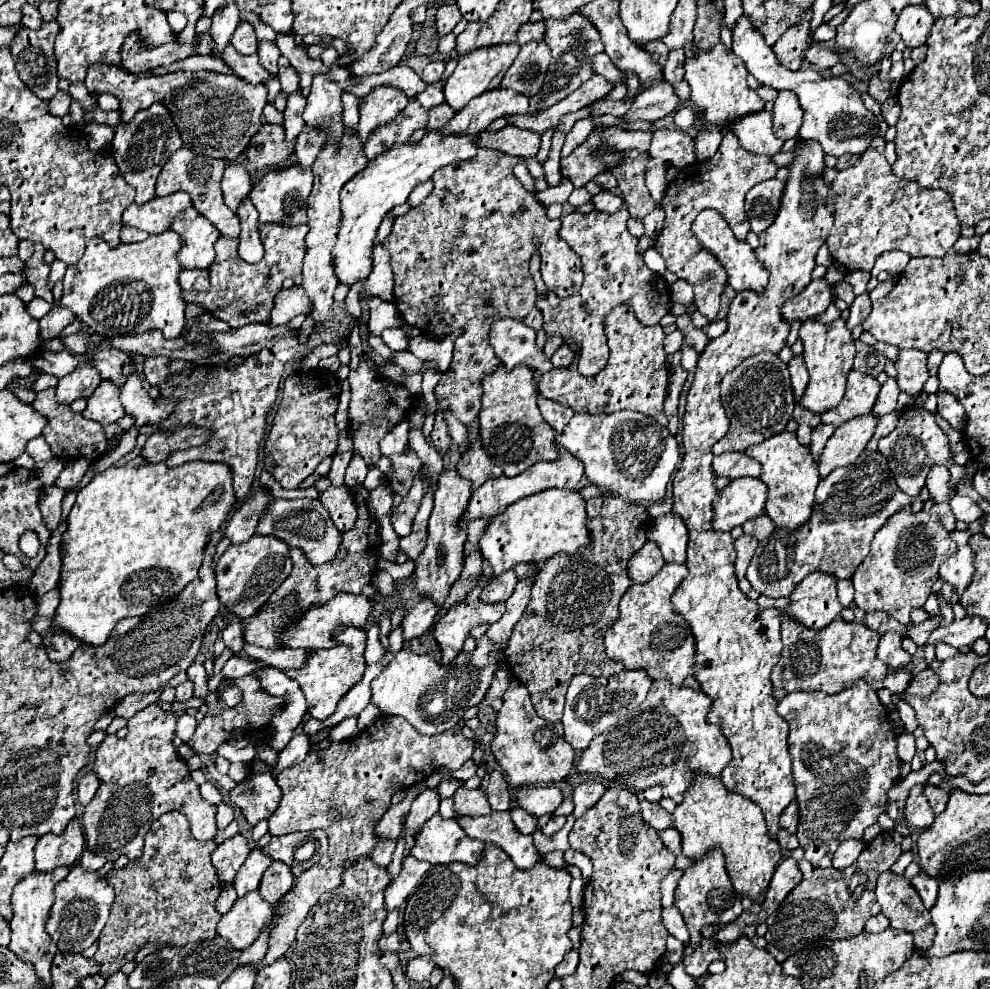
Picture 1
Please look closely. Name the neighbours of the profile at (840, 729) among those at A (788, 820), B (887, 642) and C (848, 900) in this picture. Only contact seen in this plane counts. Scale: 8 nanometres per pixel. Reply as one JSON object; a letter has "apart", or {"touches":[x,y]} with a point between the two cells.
{"A":{"touches":[799,815]},"B":"apart","C":{"touches":[822,867]}}

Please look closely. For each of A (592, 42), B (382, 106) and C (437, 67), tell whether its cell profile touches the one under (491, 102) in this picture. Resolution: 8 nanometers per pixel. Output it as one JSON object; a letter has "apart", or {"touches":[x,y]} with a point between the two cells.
{"A":{"touches":[528,105]},"B":"apart","C":"apart"}

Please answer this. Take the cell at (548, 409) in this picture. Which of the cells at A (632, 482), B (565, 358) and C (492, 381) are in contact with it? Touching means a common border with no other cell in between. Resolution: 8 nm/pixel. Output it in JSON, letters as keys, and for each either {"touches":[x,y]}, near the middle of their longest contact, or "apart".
{"A":{"touches":[566,424]},"B":"apart","C":{"touches":[542,416]}}

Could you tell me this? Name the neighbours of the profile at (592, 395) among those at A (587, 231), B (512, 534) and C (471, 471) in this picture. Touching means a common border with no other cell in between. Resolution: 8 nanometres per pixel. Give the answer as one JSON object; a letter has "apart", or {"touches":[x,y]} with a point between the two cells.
{"A":{"touches":[607,338]},"B":"apart","C":"apart"}

